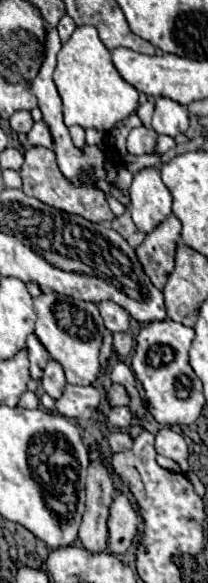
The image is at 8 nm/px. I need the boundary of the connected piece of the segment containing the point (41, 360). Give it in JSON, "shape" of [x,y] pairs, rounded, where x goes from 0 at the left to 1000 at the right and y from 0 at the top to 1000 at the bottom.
{"shape":[[[163,575],[135,578],[135,585],[125,585],[125,602],[135,602],[135,612],[144,612],[144,643],[154,643],[154,650],[192,654],[202,636],[212,636],[212,630],[221,630],[221,623],[231,623],[240,609],[231,609],[231,602],[212,599],[212,592],[202,592]]]}

